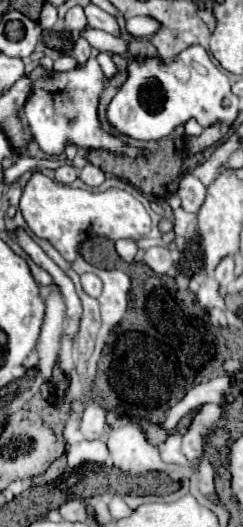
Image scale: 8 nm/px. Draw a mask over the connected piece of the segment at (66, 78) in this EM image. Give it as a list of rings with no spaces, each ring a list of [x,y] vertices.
[[[90,58],[84,66],[78,66],[70,72],[62,72],[62,74],[52,74],[52,70],[34,70],[32,74],[28,74],[32,80],[32,92],[26,100],[24,106],[24,116],[28,120],[30,132],[36,140],[36,144],[48,154],[48,156],[56,156],[60,152],[64,152],[64,144],[70,140],[76,146],[88,150],[88,148],[104,148],[116,154],[126,152],[128,156],[136,156],[140,150],[126,146],[120,138],[104,132],[100,128],[98,116],[96,116],[96,100],[100,96],[100,92],[104,90],[104,76],[102,76],[102,68],[96,62],[96,58]]]

